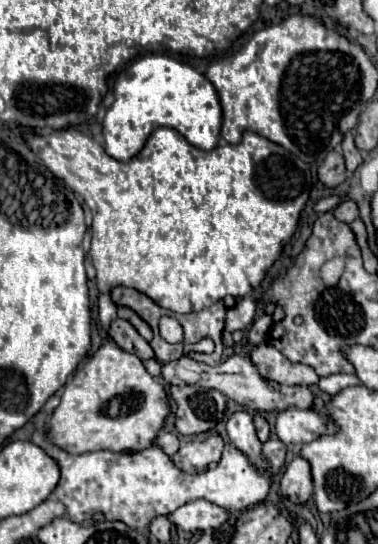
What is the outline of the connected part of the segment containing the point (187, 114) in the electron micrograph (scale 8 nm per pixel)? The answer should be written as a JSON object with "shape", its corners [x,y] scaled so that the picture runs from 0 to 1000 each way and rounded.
{"shape":[[[389,97],[312,140],[302,173],[307,188],[286,199],[270,224],[270,246],[280,257],[275,272],[296,290],[317,298],[354,290],[354,283],[386,265],[386,254],[397,254],[407,232],[450,232],[508,268],[534,276],[566,276],[566,268],[577,268],[587,195],[566,154],[519,125],[439,99]]]}

